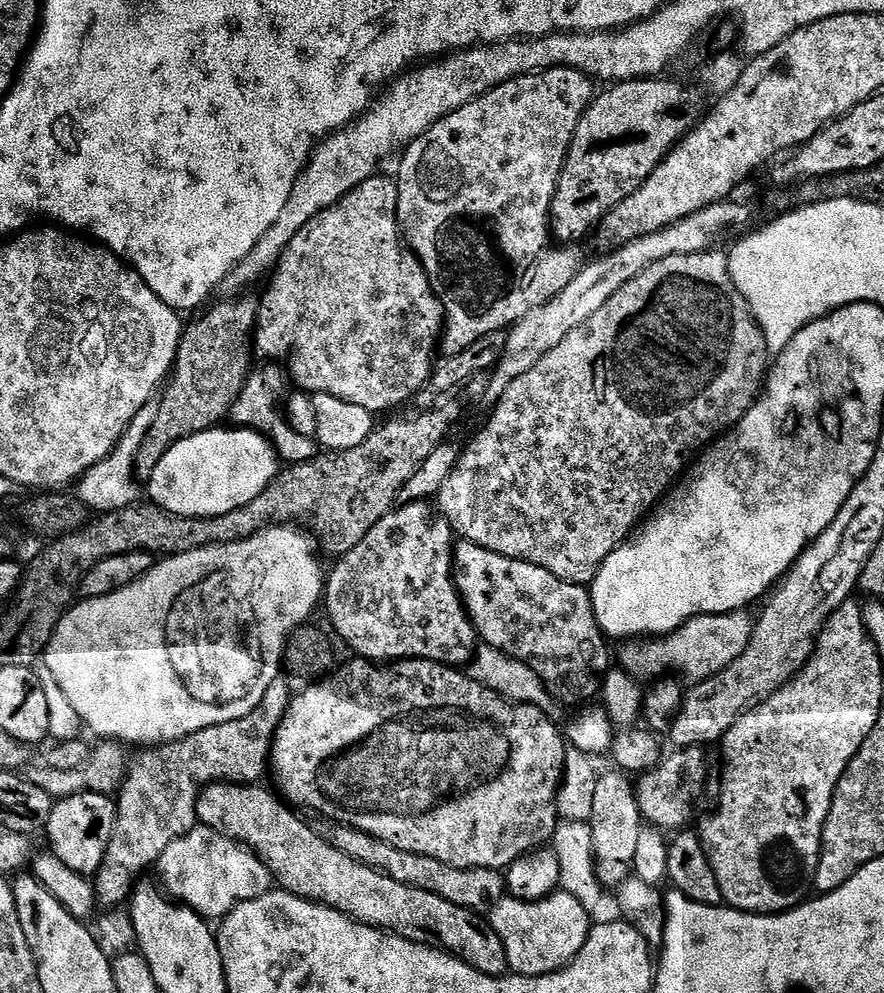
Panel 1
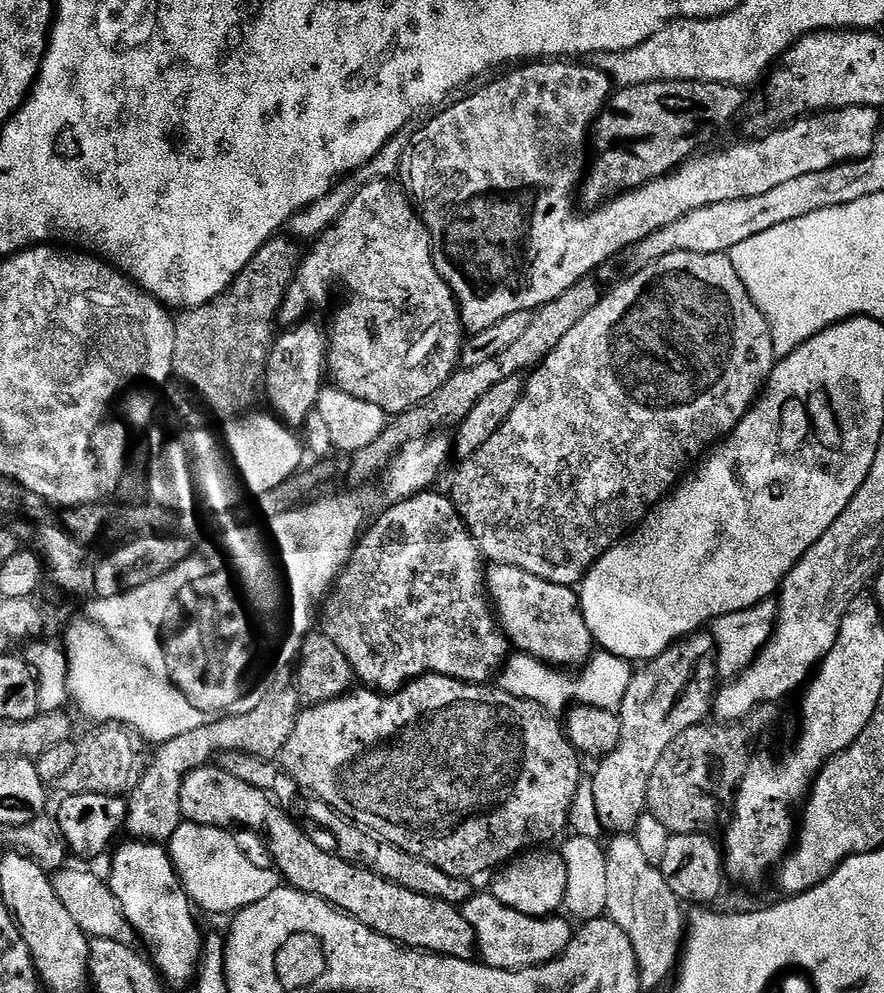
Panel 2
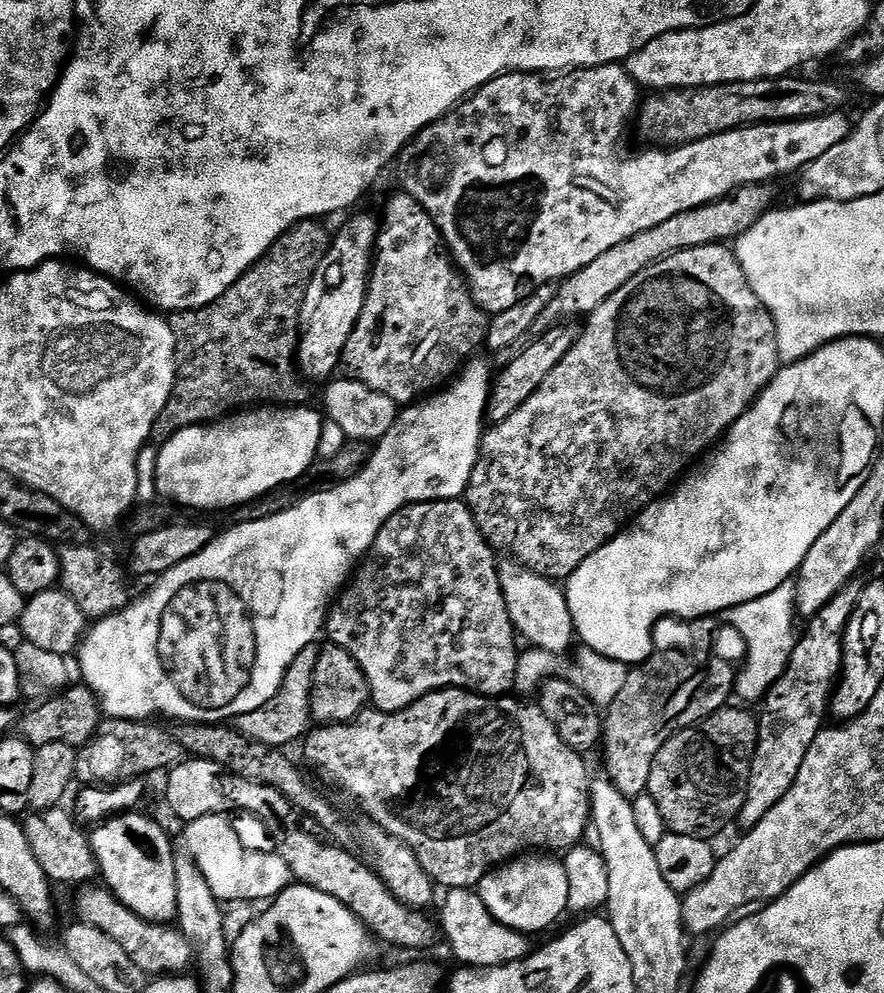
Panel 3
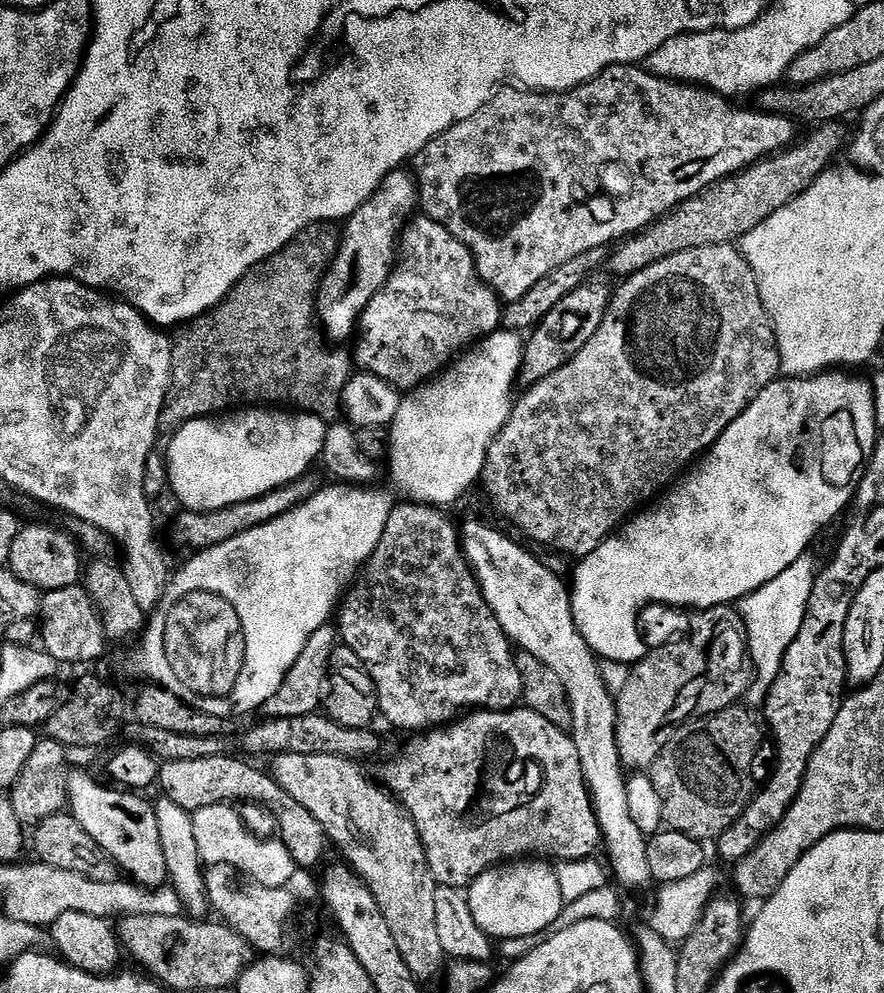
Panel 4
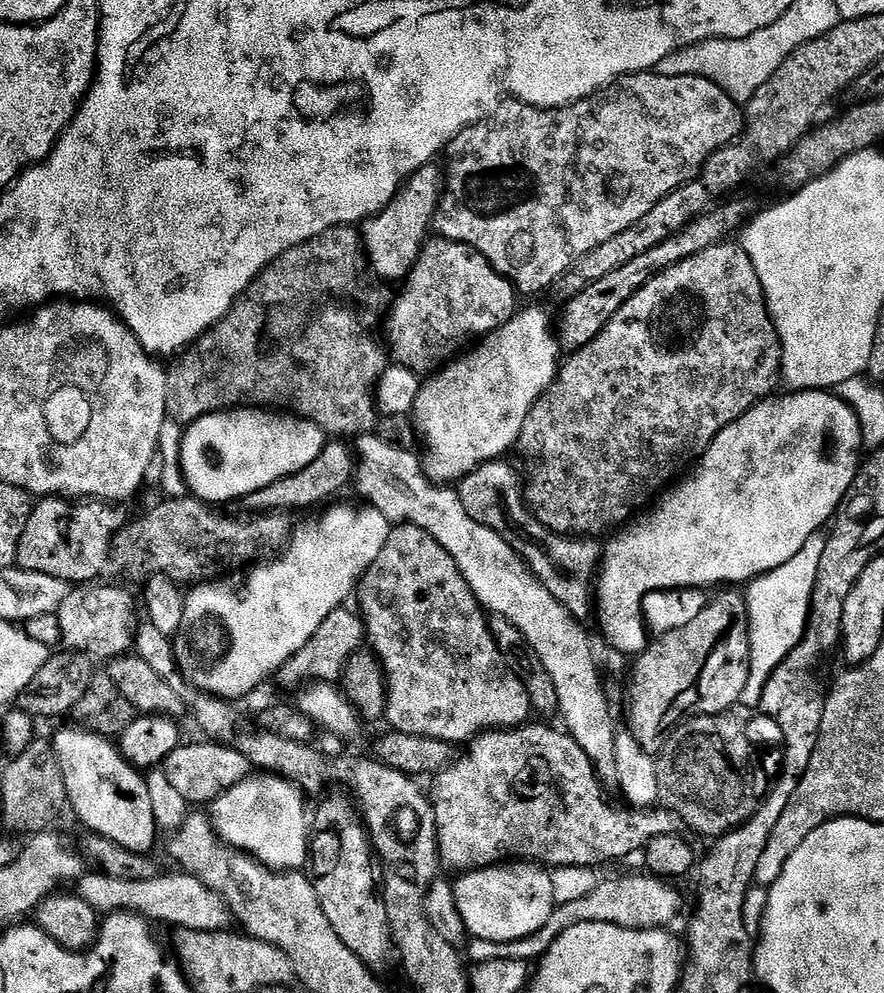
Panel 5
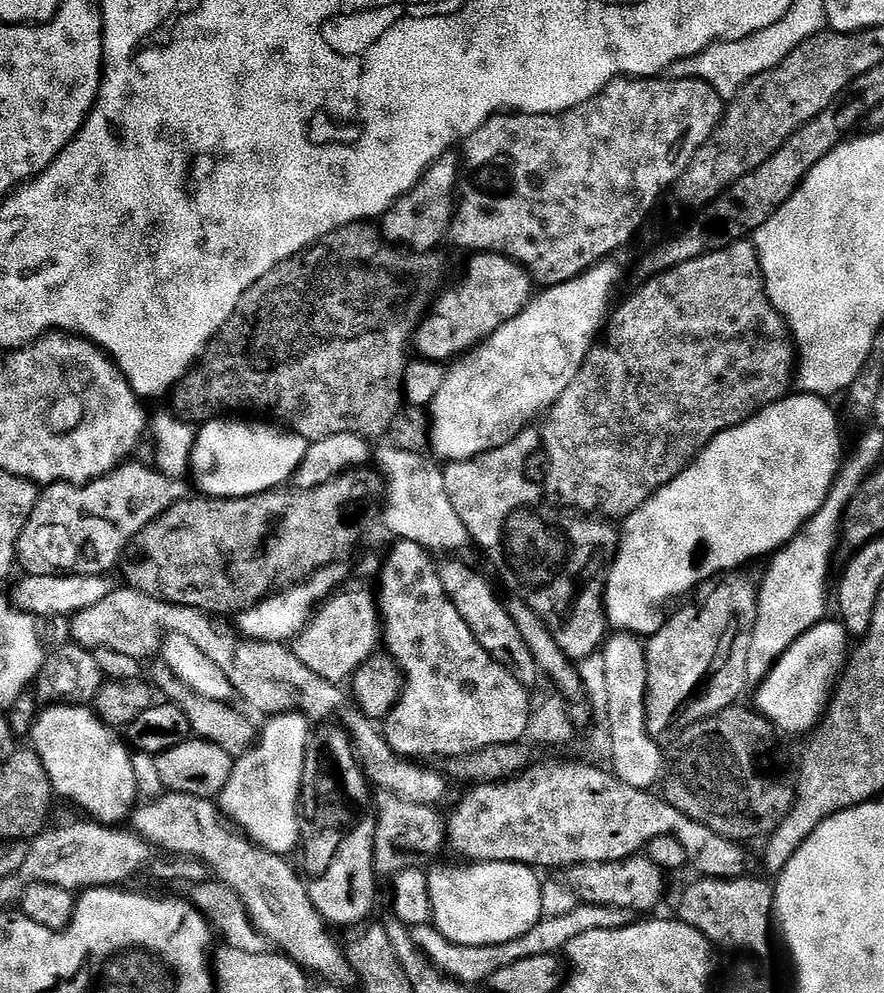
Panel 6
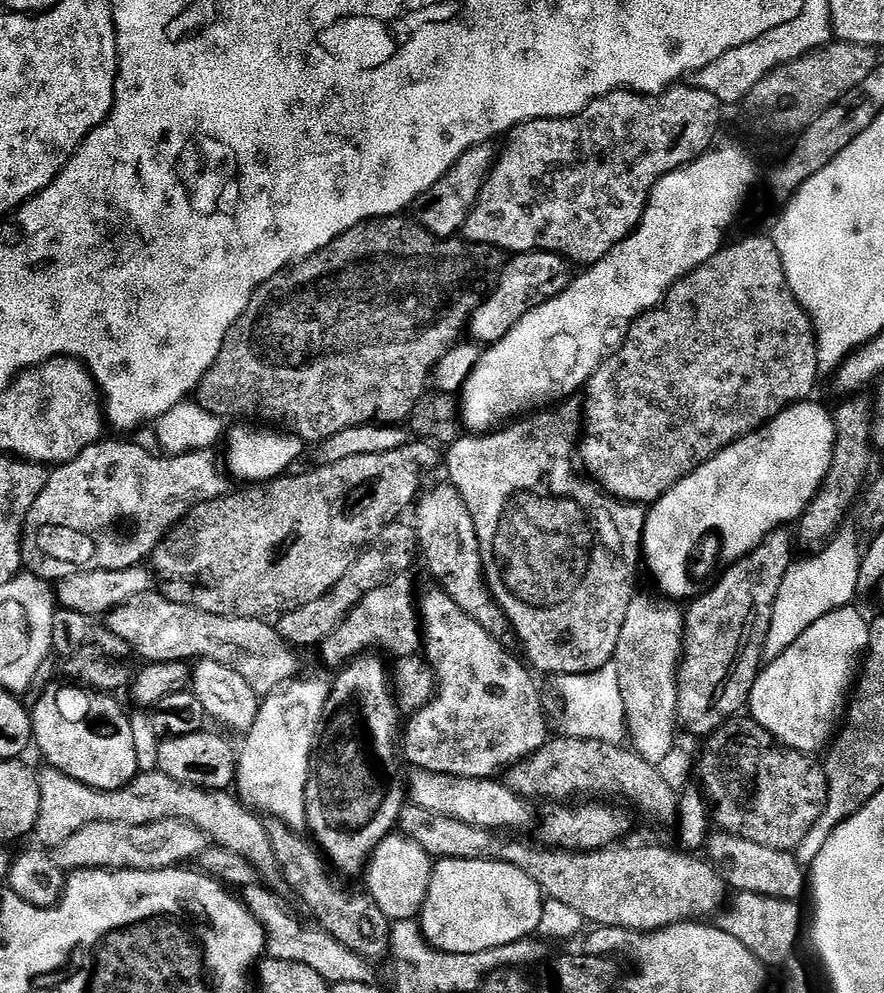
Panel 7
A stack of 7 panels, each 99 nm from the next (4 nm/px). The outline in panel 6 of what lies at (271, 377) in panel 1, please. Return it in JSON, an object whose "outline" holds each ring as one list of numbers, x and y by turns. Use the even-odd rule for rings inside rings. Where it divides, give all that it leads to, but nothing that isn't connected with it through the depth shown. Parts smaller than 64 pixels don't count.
{"outline":[[445,154,429,166,419,182,405,196,392,203,382,217,382,231,389,244,403,246,414,252,439,249,452,227,454,201,458,196,458,160]]}

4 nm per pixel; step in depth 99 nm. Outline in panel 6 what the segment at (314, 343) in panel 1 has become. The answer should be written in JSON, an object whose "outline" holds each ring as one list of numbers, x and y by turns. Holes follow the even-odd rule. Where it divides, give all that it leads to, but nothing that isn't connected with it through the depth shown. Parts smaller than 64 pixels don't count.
{"outline":[[482,252,471,259,460,285,449,292,441,291,434,310,421,319,416,329,414,348,420,351,417,353,425,360,448,362,463,357,476,345,483,344,506,322,510,322,510,318,522,314,522,310,532,301,532,273,518,261,511,260,509,256,499,256,497,252]]}

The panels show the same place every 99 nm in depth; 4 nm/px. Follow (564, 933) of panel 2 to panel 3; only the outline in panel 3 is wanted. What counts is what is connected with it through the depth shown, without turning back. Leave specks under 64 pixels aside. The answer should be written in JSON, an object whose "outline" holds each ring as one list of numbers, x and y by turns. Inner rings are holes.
{"outline":[[453,888,447,893,444,909,438,915,442,925,442,936,448,939,454,955,460,959,459,963,473,968,493,968,520,960,528,955,529,937,523,932,515,932,502,922,493,918,482,902,479,891,470,888]]}

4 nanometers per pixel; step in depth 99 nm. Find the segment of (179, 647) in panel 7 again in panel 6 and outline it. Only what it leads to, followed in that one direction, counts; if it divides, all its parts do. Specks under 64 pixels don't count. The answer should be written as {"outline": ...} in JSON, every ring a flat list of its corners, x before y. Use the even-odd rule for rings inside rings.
{"outline":[[114,588,97,605,76,613,71,622,73,643,88,651,108,647,141,662,152,655,155,657,169,634,180,632,222,668,235,688,235,695,244,699,253,713,265,712,268,718,283,712,299,712,312,722,328,722,344,708,345,689,334,682,326,682,322,674,314,674,287,643,249,640,228,628,219,628,209,613,167,604,142,594,137,588]]}

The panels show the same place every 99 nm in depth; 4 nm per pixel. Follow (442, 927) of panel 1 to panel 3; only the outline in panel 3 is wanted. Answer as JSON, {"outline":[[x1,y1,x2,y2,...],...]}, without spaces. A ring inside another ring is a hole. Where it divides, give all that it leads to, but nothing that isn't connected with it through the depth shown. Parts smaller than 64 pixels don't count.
{"outline":[[185,758,167,776,168,785,164,788,164,796,168,799,169,810,181,822,208,815,227,817,235,808,241,808,242,811,257,816,262,823,284,832,280,836,278,853,292,871,293,877,314,890,322,890,322,894,330,894,330,898,338,898,338,902,352,911,377,941,385,940,396,948,428,948,435,942,436,936,438,940,437,921,433,917,432,921,430,917,424,916,428,914,408,908,402,901,394,898,379,875,369,865,368,869,358,857,351,856,351,851,333,846,323,839,315,840,298,825,288,824,284,816,293,815,294,809,282,794,278,794,278,790,236,776,209,760,195,758]]}

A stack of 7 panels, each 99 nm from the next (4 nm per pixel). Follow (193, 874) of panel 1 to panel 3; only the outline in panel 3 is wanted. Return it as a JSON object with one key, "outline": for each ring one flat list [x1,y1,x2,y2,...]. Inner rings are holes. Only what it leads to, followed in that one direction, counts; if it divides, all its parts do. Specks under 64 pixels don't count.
{"outline":[[208,815,185,825,187,855,200,868,210,890,220,902,226,900,271,901,293,883,292,871,279,853,256,852,244,848,235,828,225,816]]}

